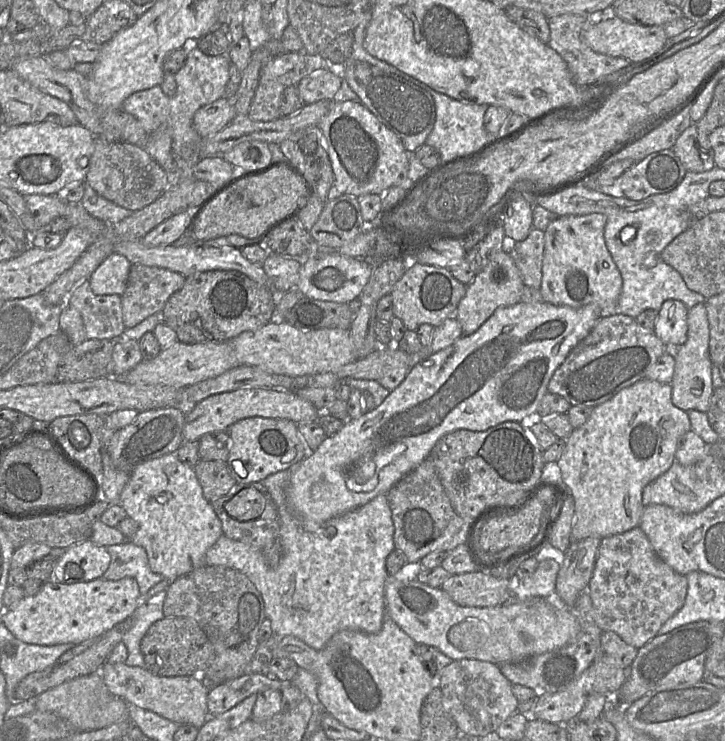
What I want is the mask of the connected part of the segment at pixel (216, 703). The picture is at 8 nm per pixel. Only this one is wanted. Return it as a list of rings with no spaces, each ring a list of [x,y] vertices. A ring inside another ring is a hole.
[[[257,673],[243,674],[236,679],[212,686],[207,701],[209,720],[230,710],[250,695],[257,695],[268,689],[280,691],[291,684],[292,681],[282,681],[264,673]]]

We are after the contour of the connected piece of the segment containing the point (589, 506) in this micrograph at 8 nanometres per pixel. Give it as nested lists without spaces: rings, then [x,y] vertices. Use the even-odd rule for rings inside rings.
[[[644,378],[633,385],[626,387],[615,394],[610,400],[592,409],[588,420],[579,428],[573,430],[571,435],[564,441],[562,454],[556,462],[562,479],[563,491],[567,492],[575,505],[574,522],[571,527],[571,542],[580,541],[589,537],[603,539],[612,535],[621,534],[637,528],[643,512],[642,492],[643,489],[659,476],[664,474],[675,462],[675,453],[682,436],[691,430],[691,424],[685,411],[675,407],[671,400],[672,388],[670,384],[663,384],[655,380]]]

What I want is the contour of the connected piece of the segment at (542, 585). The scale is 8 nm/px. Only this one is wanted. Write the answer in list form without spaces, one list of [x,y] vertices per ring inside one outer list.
[[[552,559],[538,562],[537,568],[531,576],[519,582],[514,582],[514,592],[517,594],[517,600],[554,598],[559,568],[560,565]]]

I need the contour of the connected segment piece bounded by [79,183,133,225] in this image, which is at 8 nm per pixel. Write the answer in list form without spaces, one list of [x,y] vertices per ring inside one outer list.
[[[83,183],[83,186],[83,197],[79,204],[92,217],[113,225],[133,213],[98,195],[88,184]]]

